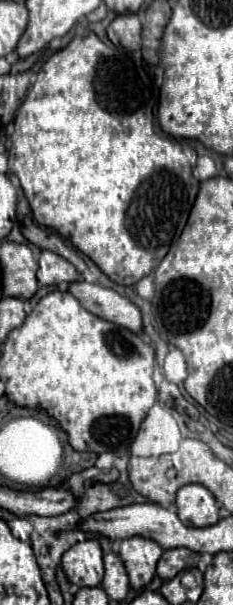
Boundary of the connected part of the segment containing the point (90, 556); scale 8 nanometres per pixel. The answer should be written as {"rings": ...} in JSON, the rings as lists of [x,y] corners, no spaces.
{"rings":[[[97,539],[75,543],[63,553],[65,575],[77,587],[97,587],[103,579],[103,551]]]}

